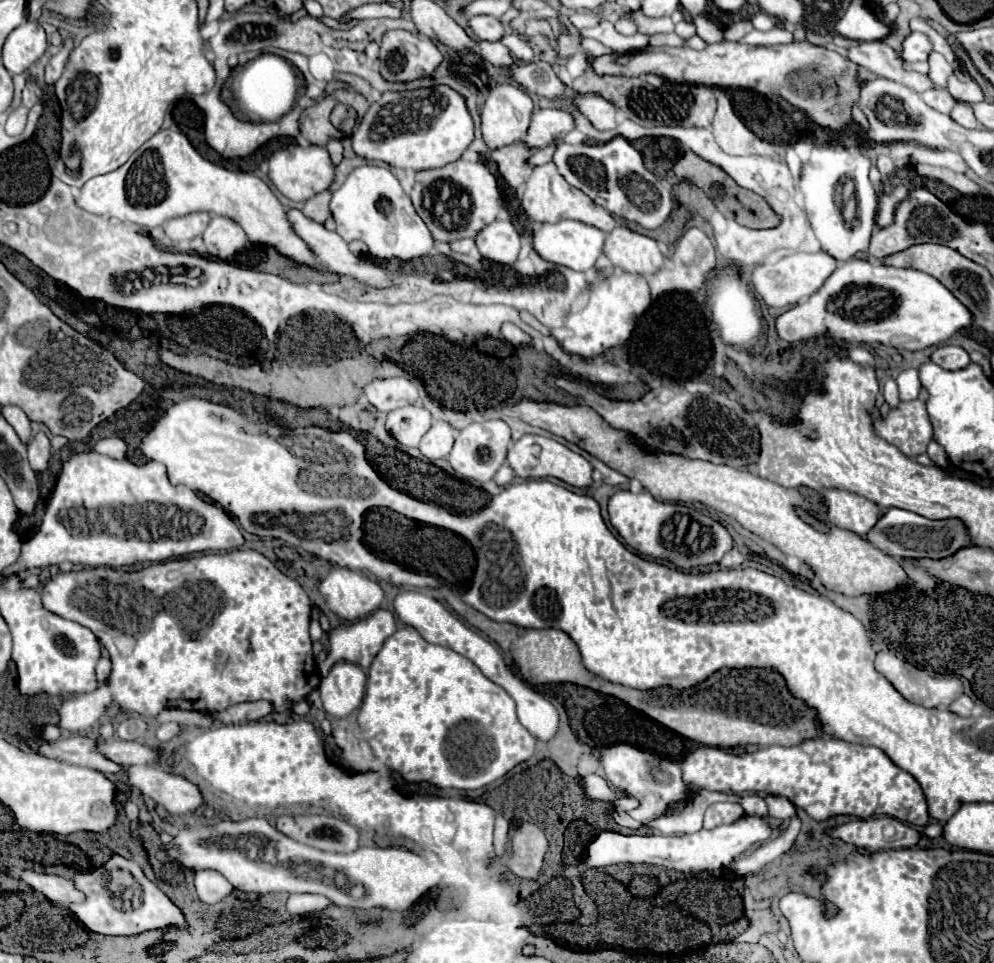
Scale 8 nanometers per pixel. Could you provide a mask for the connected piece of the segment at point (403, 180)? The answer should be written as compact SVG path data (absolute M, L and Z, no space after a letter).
M445 84L405 92L385 92L369 106L365 118L351 136L357 156L371 160L367 164L389 168L401 186L415 186L415 174L419 170L441 168L459 160L473 138L475 128L465 96Z

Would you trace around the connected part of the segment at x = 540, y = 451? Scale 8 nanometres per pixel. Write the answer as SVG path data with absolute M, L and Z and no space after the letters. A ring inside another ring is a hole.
M525 434L517 442L513 442L513 446L509 448L509 454L507 454L507 462L515 470L515 474L521 478L549 478L549 476L553 476L553 478L559 478L571 486L577 486L577 488L587 488L593 482L591 480L593 466L583 456L575 454L567 446L563 446L551 438L545 438L545 436Z

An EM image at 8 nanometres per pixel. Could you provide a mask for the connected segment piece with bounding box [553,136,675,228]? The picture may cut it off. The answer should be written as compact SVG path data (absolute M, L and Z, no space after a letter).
M621 136L595 146L557 142L553 164L571 186L585 192L593 202L601 204L611 214L639 222L645 228L659 228L675 208L671 190L643 166L641 154Z

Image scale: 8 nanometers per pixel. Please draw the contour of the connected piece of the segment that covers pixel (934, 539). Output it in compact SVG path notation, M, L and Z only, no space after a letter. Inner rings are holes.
M883 508L877 524L861 536L881 552L893 558L903 560L919 560L919 558L931 558L931 560L943 560L945 556L953 556L953 552L959 552L961 548L973 546L973 540L963 524L963 520L949 518L949 520L929 520L925 516L917 516L915 512L903 510L903 508Z

